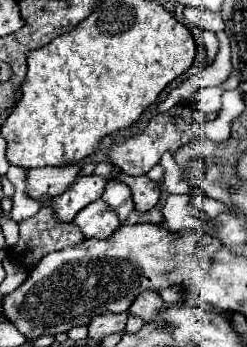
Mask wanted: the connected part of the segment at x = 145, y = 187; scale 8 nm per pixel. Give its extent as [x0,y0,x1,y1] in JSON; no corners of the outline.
[119,173,161,211]

